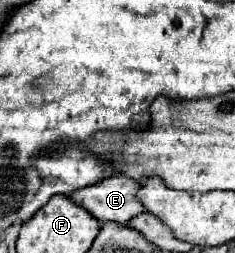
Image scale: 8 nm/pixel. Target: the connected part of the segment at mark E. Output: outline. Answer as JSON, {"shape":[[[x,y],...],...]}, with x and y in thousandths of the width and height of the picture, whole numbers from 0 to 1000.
{"shape":[[[494,688],[468,696],[460,711],[426,711],[417,727],[383,735],[383,743],[349,743],[332,759],[298,767],[298,791],[349,822],[366,822],[391,854],[409,854],[426,877],[502,877],[502,885],[545,885],[553,862],[570,862],[579,846],[613,838],[613,814],[587,798],[579,783],[579,751],[587,751],[587,719],[553,711],[528,688]]]}

